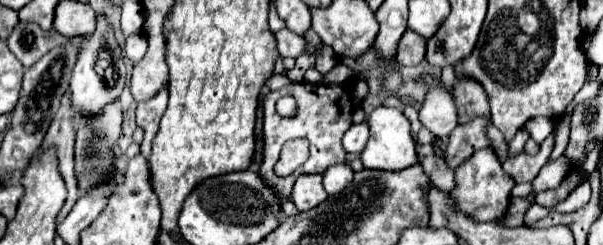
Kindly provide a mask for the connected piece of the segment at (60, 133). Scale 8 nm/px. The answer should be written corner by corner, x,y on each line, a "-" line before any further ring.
66,94
62,98
62,108
58,110
58,116
54,116
54,124
48,128
44,142
40,146
42,152
48,148
56,148
58,170
62,180
66,182
67,198
56,217
57,224
64,221
66,214
72,210
72,204
80,197
78,180
74,174
74,134
76,134
74,116
70,116
70,100

